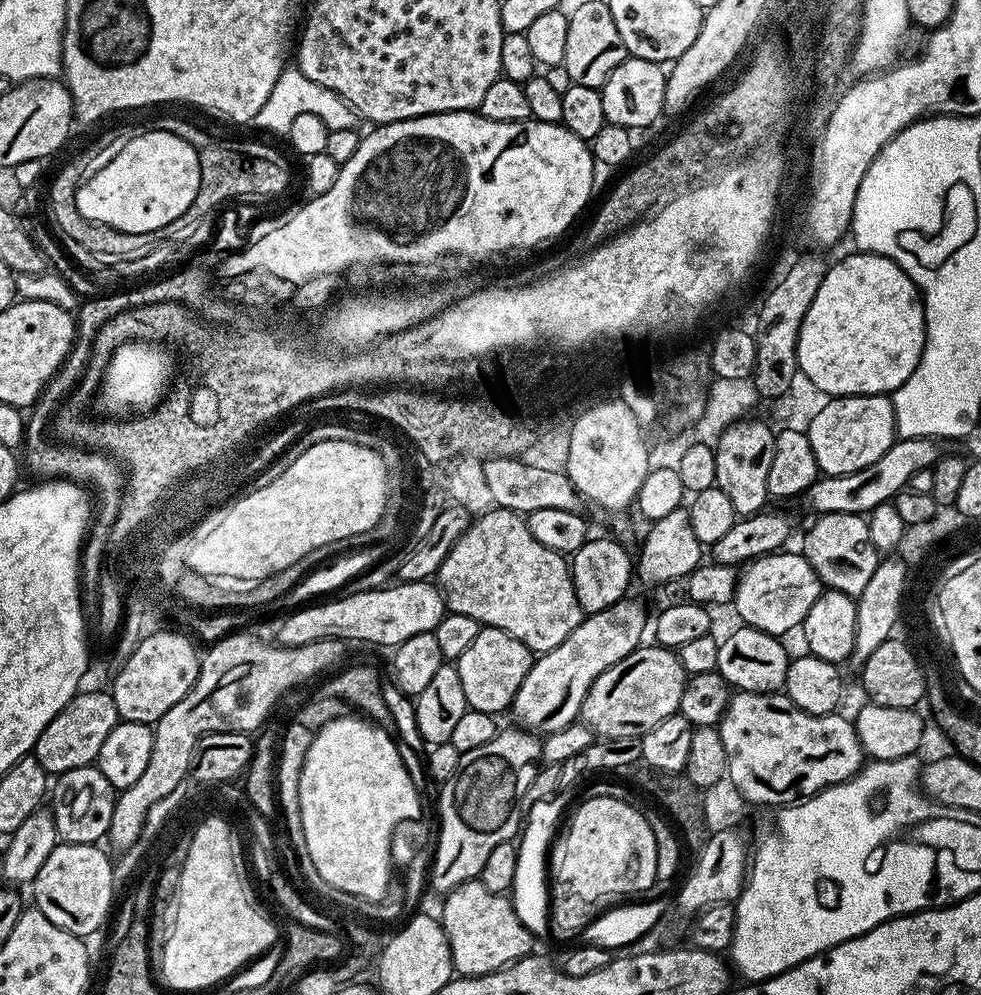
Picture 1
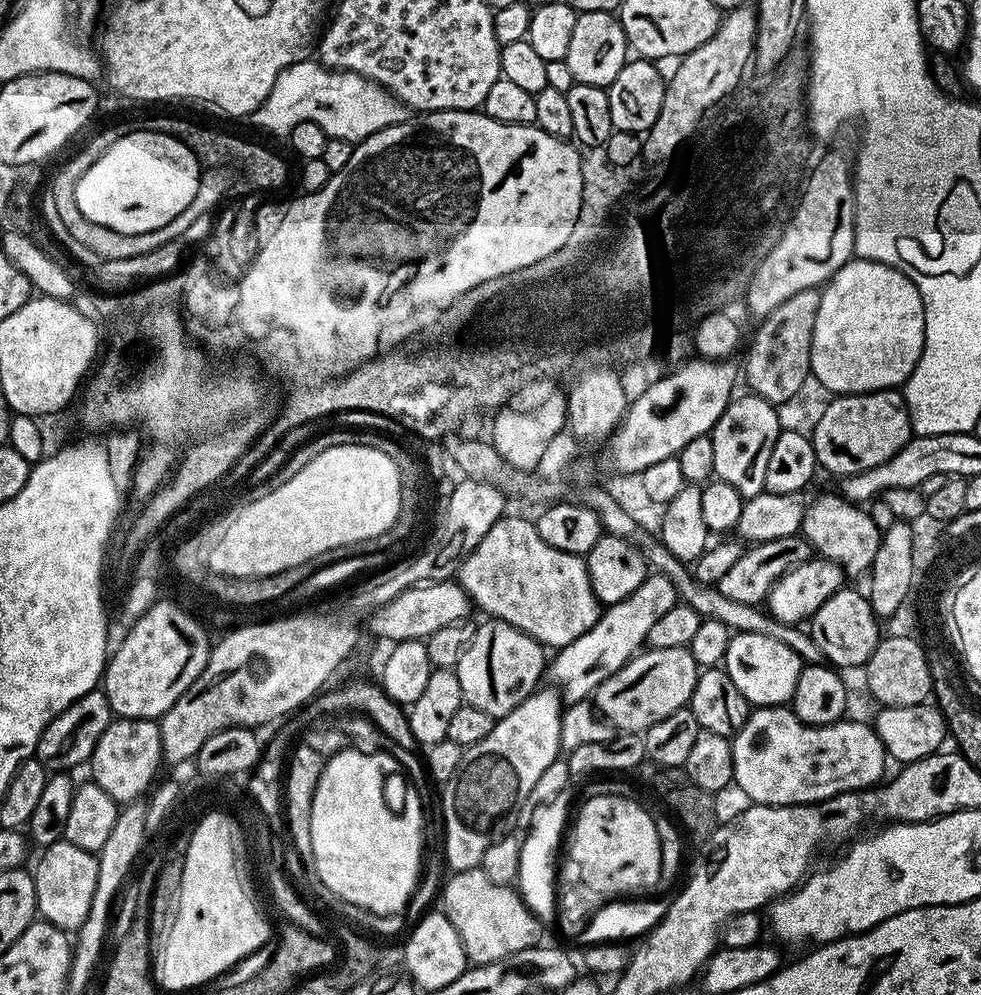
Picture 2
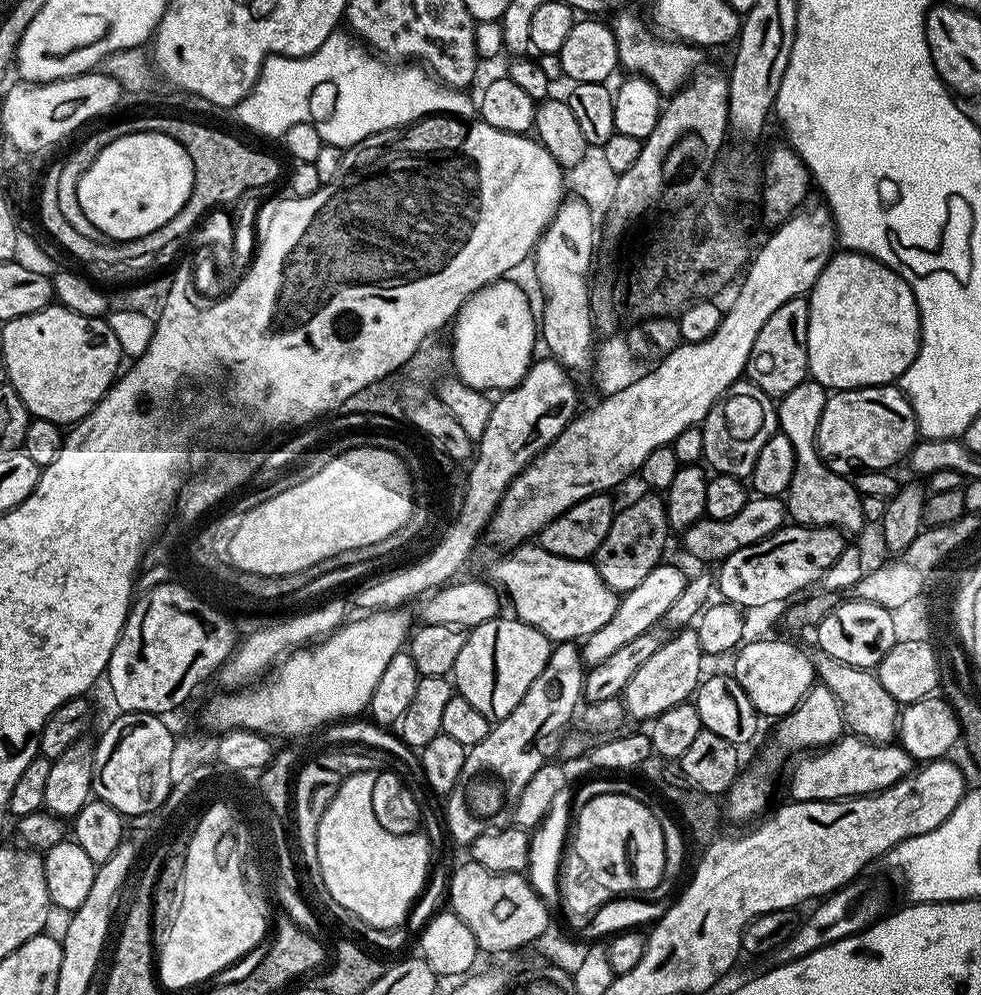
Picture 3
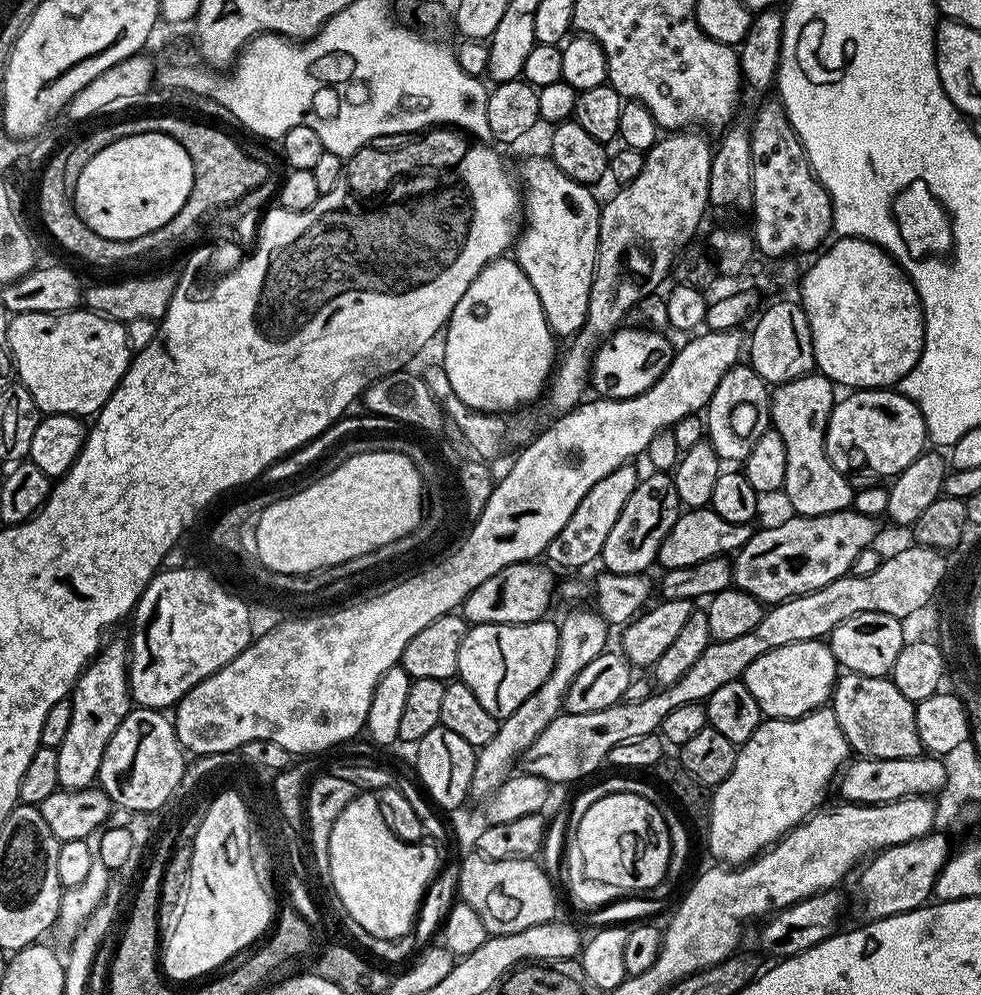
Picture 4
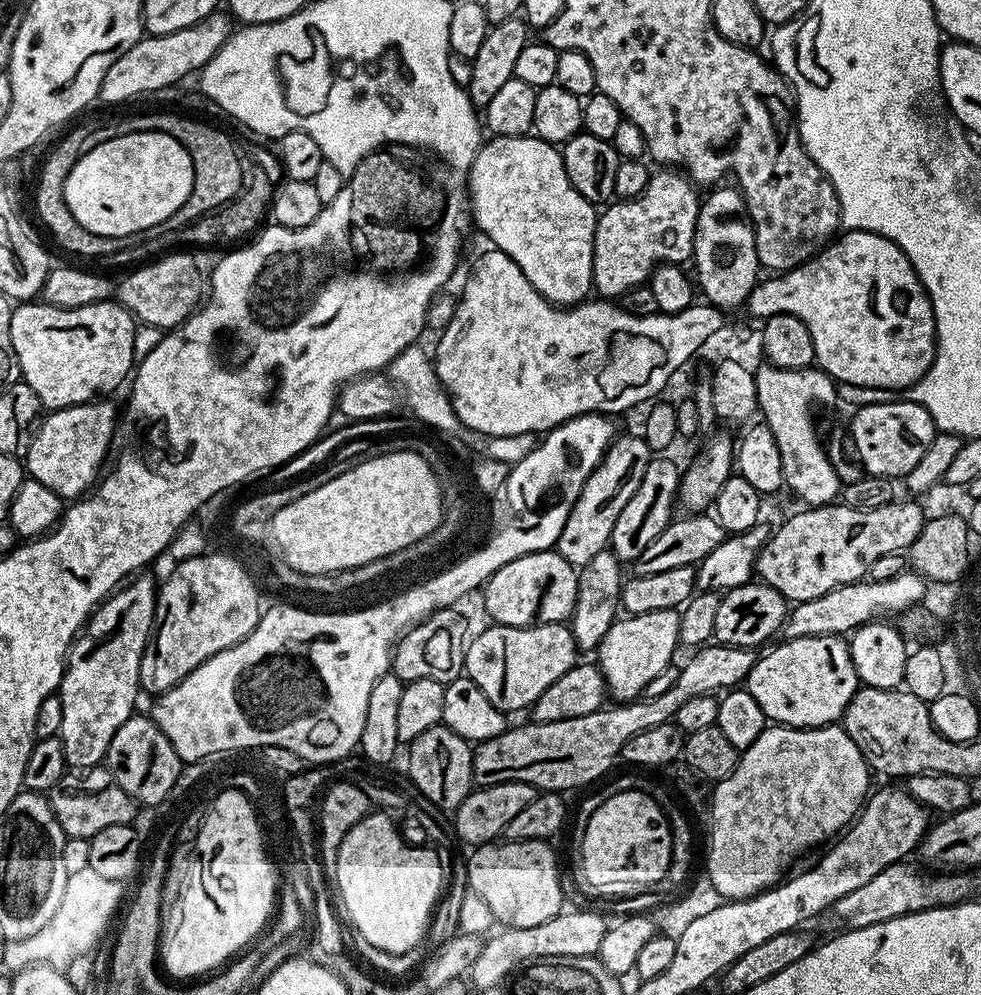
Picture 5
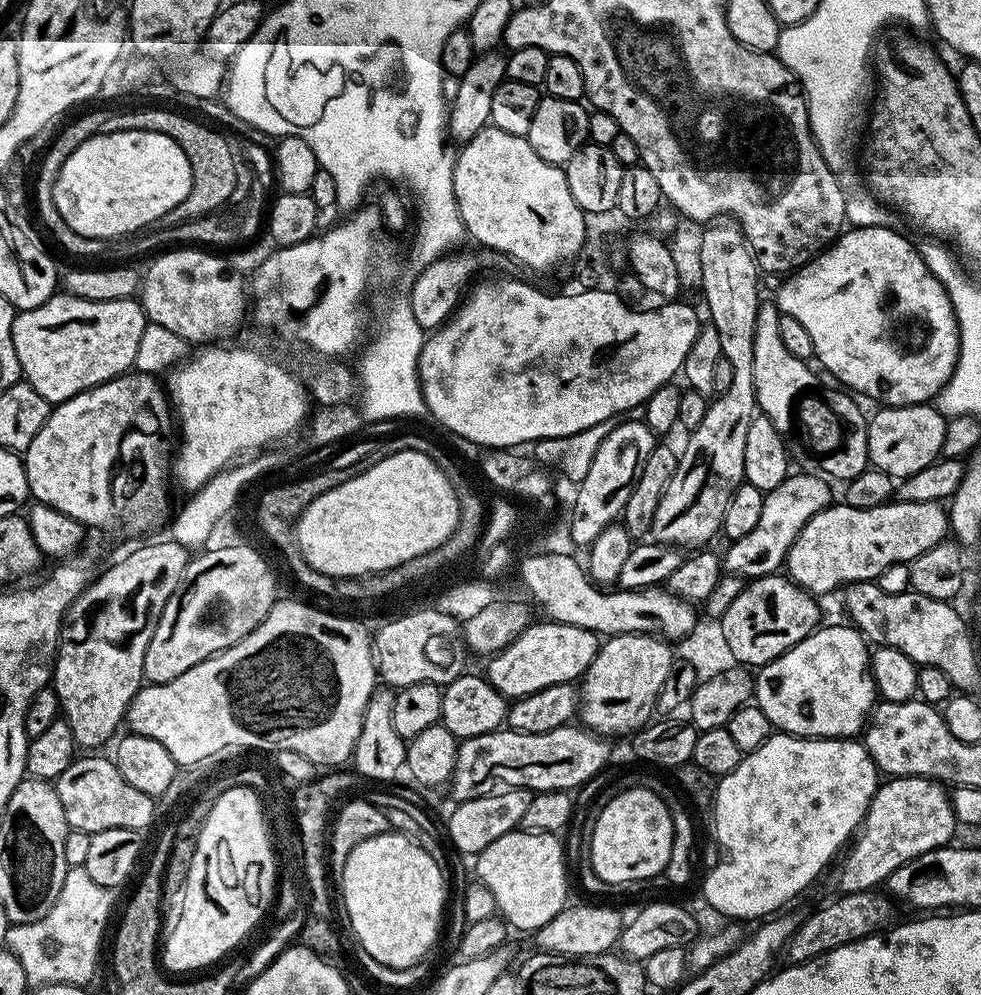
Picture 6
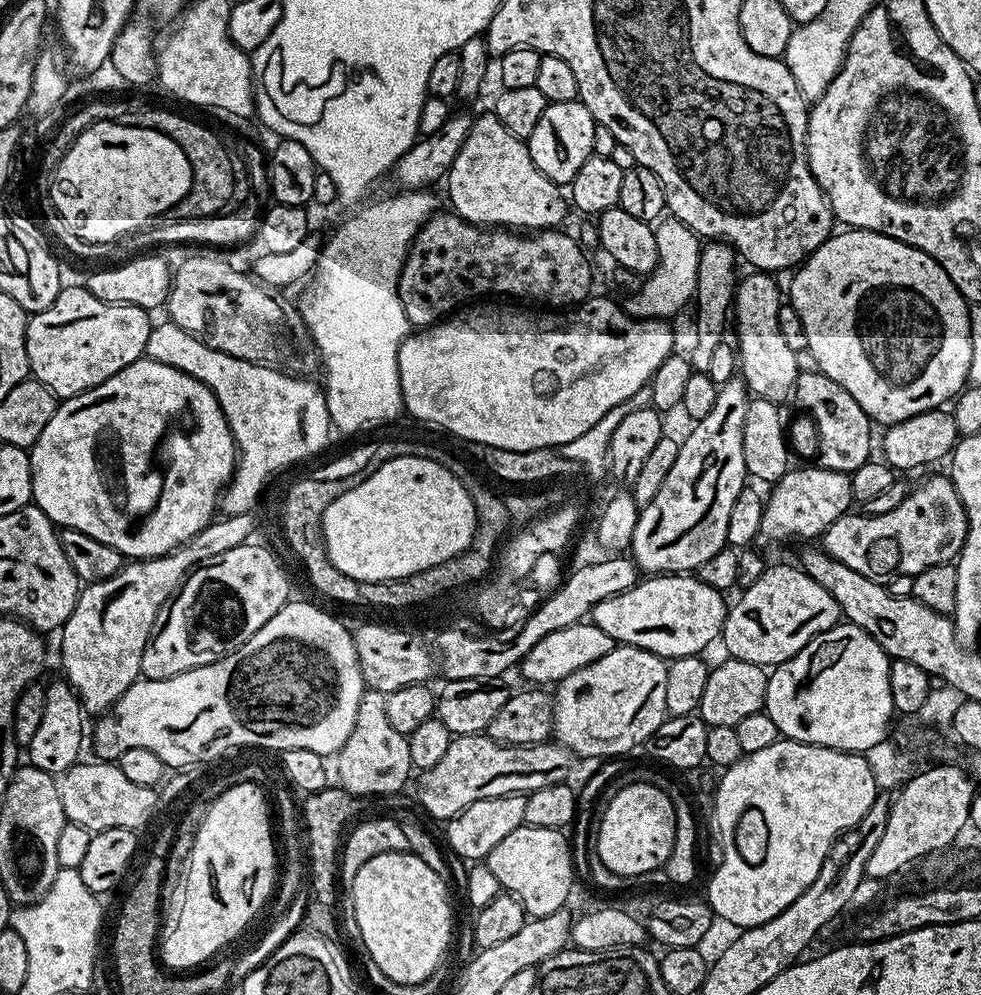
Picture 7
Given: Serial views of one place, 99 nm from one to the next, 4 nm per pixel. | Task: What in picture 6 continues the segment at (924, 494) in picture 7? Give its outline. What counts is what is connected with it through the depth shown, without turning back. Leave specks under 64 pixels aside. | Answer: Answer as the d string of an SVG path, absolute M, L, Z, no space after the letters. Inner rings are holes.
M833 502L814 514L794 538L786 575L813 594L832 592L860 580L875 581L888 567L911 564L944 541L949 532L948 513L940 502L889 502L870 510L854 510L849 504Z

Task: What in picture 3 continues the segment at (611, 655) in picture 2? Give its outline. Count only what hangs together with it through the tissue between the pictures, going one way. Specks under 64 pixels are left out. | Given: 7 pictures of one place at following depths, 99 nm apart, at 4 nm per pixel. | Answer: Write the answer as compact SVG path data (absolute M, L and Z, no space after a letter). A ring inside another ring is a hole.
M657 564L654 570L650 570L650 574L646 574L646 578L642 578L642 582L638 582L638 586L634 586L634 590L620 596L620 605L618 610L614 610L610 622L606 622L602 630L594 630L594 634L583 641L582 659L585 665L606 662L614 650L622 650L626 642L634 642L644 632L657 627L663 621L666 610L670 610L670 606L674 606L675 600L682 595L682 590L686 590L689 579L689 573L684 573L676 564Z

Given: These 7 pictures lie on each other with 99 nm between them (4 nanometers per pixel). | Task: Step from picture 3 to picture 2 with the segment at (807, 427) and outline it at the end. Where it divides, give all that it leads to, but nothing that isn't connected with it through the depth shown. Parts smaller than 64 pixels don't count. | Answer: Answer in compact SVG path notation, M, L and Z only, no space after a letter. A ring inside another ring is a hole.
M839 494L820 496L813 504L811 501L804 509L800 532L808 541L813 553L840 564L845 573L852 578L871 569L882 535L881 528L874 526L874 522L861 505L852 504Z

